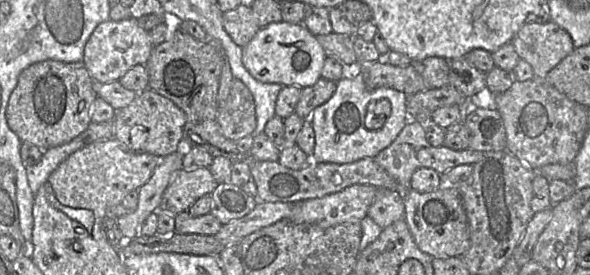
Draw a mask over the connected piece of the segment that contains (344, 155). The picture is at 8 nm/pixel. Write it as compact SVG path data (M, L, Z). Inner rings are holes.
M361 72L357 76L346 74L336 81L336 90L329 100L316 107L309 117L315 135L312 160L317 163L346 164L363 158L374 158L388 147L409 122L407 96L389 87L369 89ZM388 100L392 110L382 121L375 120L373 103Z

